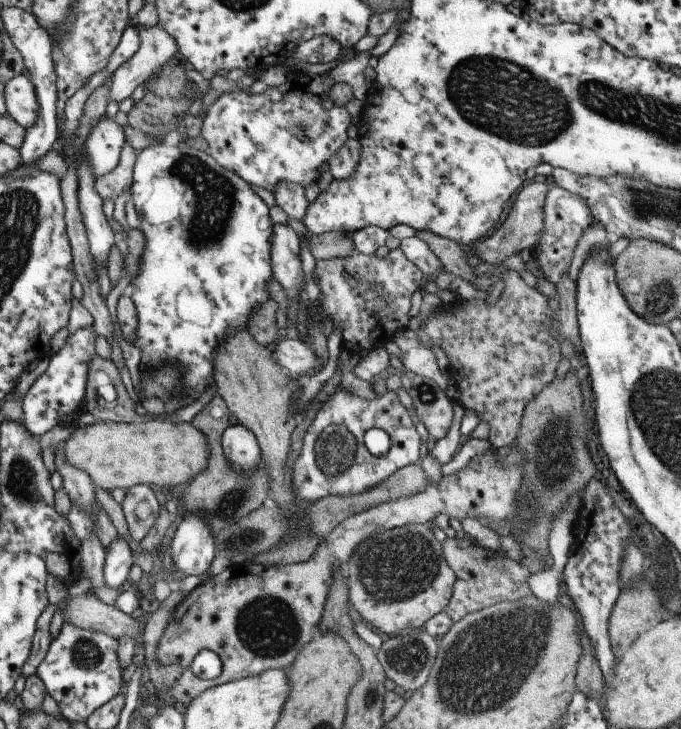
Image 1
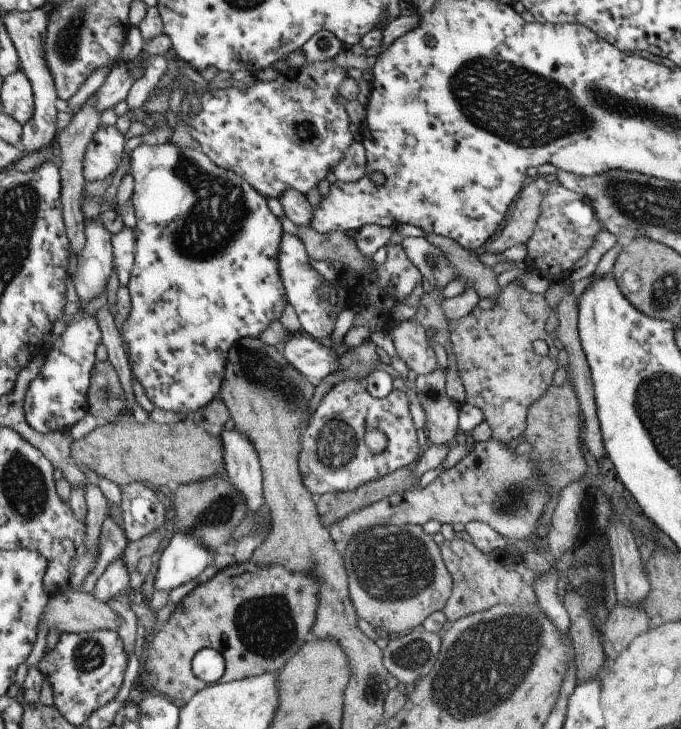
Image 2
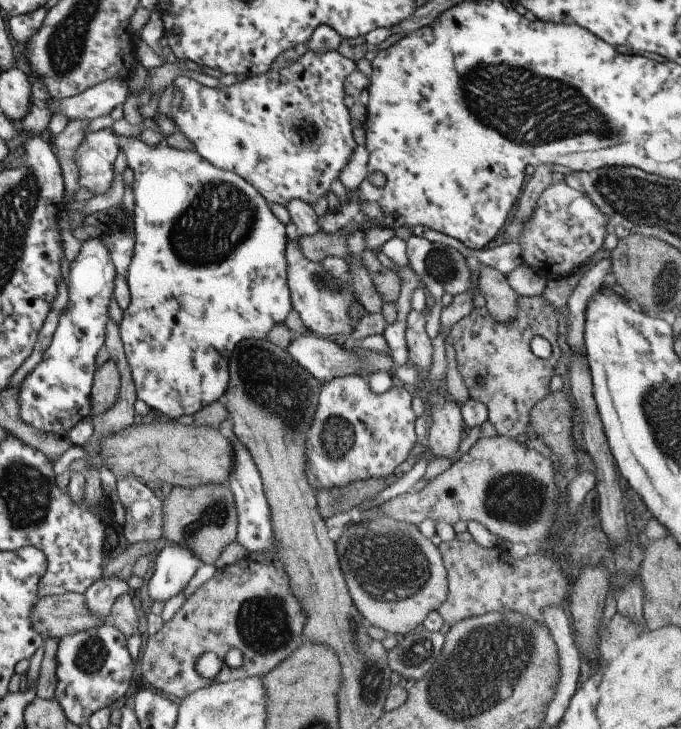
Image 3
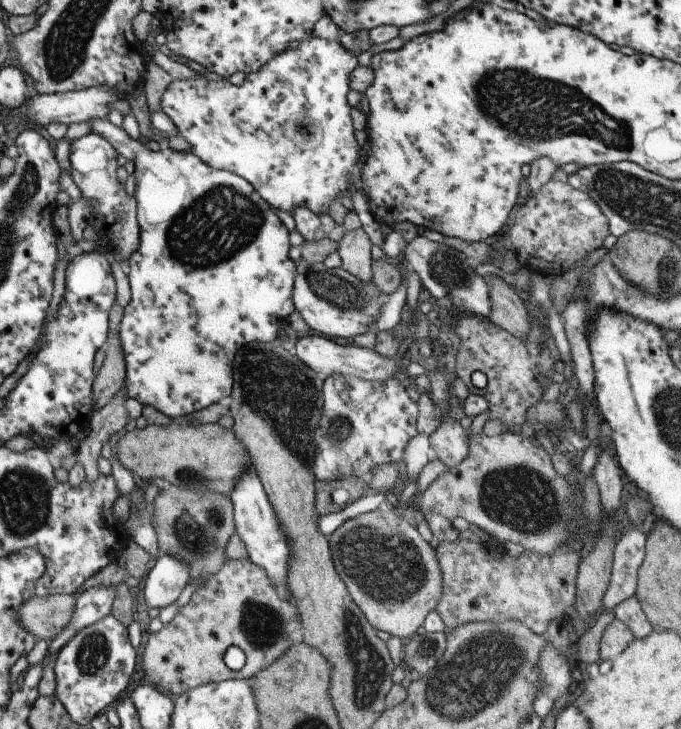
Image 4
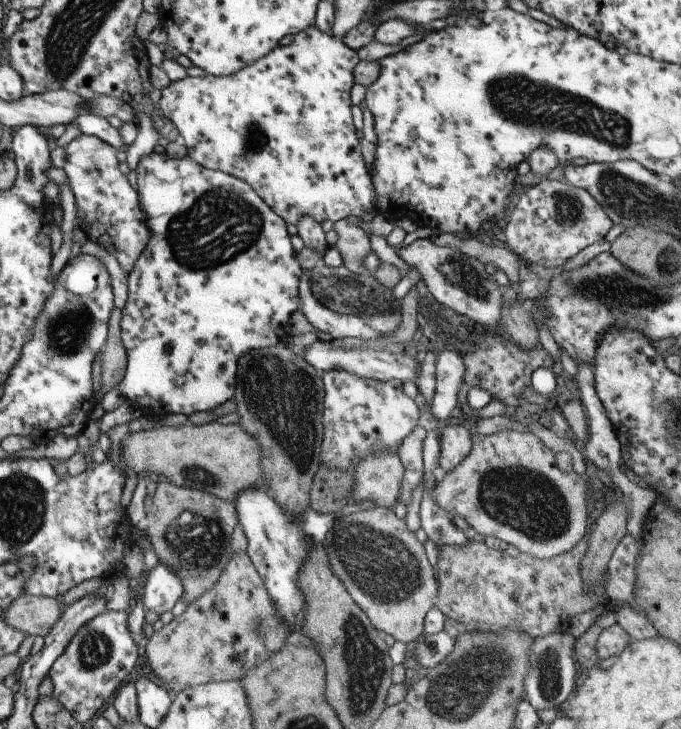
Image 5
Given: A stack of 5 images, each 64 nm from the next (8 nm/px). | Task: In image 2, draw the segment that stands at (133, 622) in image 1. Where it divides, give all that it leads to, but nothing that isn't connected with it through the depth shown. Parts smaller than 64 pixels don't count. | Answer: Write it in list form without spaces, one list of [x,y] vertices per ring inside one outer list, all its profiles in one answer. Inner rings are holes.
[[[66,590],[50,595],[40,623],[49,629],[55,626],[62,634],[101,630],[117,632],[120,621],[113,608],[95,599],[92,593]]]

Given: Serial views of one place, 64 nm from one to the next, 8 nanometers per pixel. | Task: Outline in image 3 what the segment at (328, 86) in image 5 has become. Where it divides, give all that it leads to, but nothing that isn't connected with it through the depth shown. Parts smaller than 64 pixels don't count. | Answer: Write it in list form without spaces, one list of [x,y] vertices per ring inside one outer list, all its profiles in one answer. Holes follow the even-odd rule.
[[[307,46],[307,51],[302,58],[294,62],[294,64],[278,70],[278,72],[268,71],[261,75],[248,76],[247,80],[227,87],[207,87],[190,77],[177,77],[173,80],[175,84],[176,98],[173,104],[172,116],[179,130],[194,143],[196,151],[218,168],[235,172],[238,176],[247,180],[271,205],[275,202],[283,204],[289,203],[290,199],[300,199],[309,202],[314,206],[313,202],[316,198],[326,196],[326,192],[330,191],[330,184],[338,179],[340,170],[348,162],[350,155],[357,144],[352,137],[352,123],[350,119],[349,108],[344,105],[345,80],[348,75],[356,70],[356,64],[353,61],[344,58],[339,51],[330,51],[322,54],[316,54]]]

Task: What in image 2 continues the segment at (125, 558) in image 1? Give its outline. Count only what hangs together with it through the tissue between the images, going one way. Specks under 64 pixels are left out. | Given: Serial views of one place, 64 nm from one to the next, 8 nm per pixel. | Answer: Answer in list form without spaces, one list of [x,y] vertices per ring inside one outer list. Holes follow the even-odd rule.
[[[122,554],[118,555],[105,569],[92,593],[95,599],[107,603],[109,598],[120,593],[128,593],[129,573]]]

